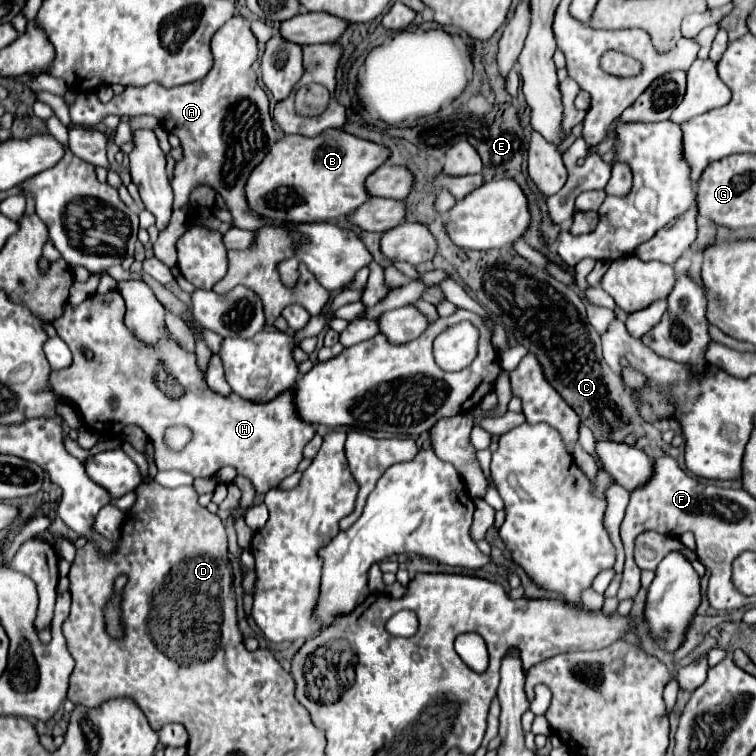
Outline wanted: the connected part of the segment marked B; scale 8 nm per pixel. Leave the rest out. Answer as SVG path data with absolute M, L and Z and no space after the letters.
M325 130L315 138L285 136L251 172L245 188L249 208L273 222L307 224L347 216L367 198L365 178L389 158L385 146L341 130Z

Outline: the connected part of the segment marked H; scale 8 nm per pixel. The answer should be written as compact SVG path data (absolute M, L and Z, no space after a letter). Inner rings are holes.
M111 290L105 296L93 294L79 306L65 304L63 316L53 322L53 328L73 352L73 364L65 370L53 372L51 386L59 398L65 398L79 408L85 424L93 424L93 422L103 422L103 424L119 422L121 426L137 424L145 430L147 438L155 444L155 462L159 470L175 468L191 474L193 478L199 478L199 476L213 476L221 466L229 464L237 470L237 474L251 480L255 492L259 494L265 494L271 488L279 488L279 484L297 470L299 462L303 460L303 448L313 438L315 428L311 424L305 424L297 416L295 404L291 400L291 390L279 394L275 400L267 404L253 404L237 394L223 398L209 390L207 382L203 380L203 374L195 364L195 354L179 348L173 342L171 344L161 342L157 348L149 348L141 344L125 328L123 316L125 316L125 302L117 290ZM85 350L93 352L93 360L85 358ZM171 426L187 426L193 434L191 442L181 452L171 450L165 444L165 430Z

